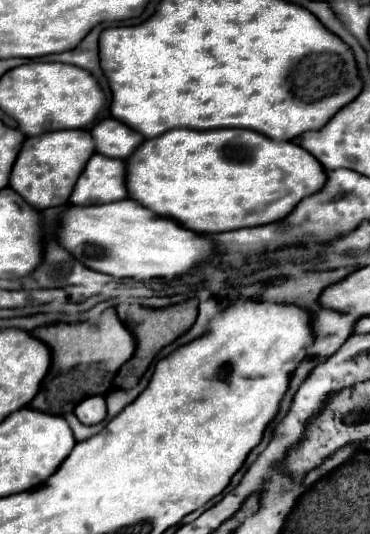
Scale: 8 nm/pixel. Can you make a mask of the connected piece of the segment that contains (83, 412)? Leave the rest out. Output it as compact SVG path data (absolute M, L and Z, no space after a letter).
M92 396L92 398L86 398L84 402L80 402L74 410L74 414L78 416L78 420L86 426L92 426L92 424L98 424L106 418L106 400L104 396Z

